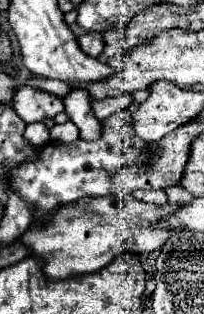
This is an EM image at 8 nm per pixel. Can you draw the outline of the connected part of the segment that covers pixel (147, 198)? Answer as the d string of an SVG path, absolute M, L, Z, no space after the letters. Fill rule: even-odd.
M134 191L132 193L138 201L144 201L144 203L154 203L154 205L164 205L168 201L166 193L164 191Z

